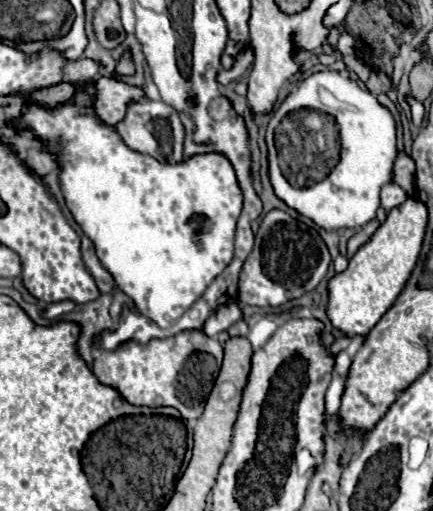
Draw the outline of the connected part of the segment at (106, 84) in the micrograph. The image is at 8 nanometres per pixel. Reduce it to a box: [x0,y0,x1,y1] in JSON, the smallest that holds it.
[94,78,144,126]

